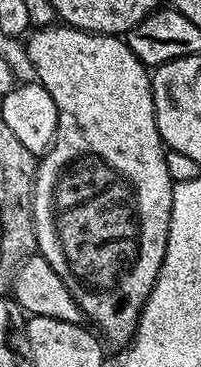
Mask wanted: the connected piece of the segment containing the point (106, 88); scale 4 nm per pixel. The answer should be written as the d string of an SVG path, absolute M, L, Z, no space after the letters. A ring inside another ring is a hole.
M52 24L36 29L26 39L26 42L27 58L31 61L32 68L35 69L34 77L47 89L49 96L53 96L53 104L57 104L57 116L59 117L53 144L47 149L47 153L38 159L35 167L35 183L33 184L35 244L38 253L42 254L45 260L49 260L53 272L57 272L57 276L61 276L63 283L71 289L71 294L75 297L75 303L79 306L84 319L108 343L110 343L109 341L116 342L116 347L123 348L134 336L143 305L147 303L147 297L151 295L153 284L161 272L161 264L165 260L165 248L169 236L171 209L173 208L173 183L169 171L165 168L163 138L157 132L155 105L151 91L151 74L148 67L144 66L143 61L137 56L133 56L126 41L113 34L91 34L88 30L78 30L75 26Z

